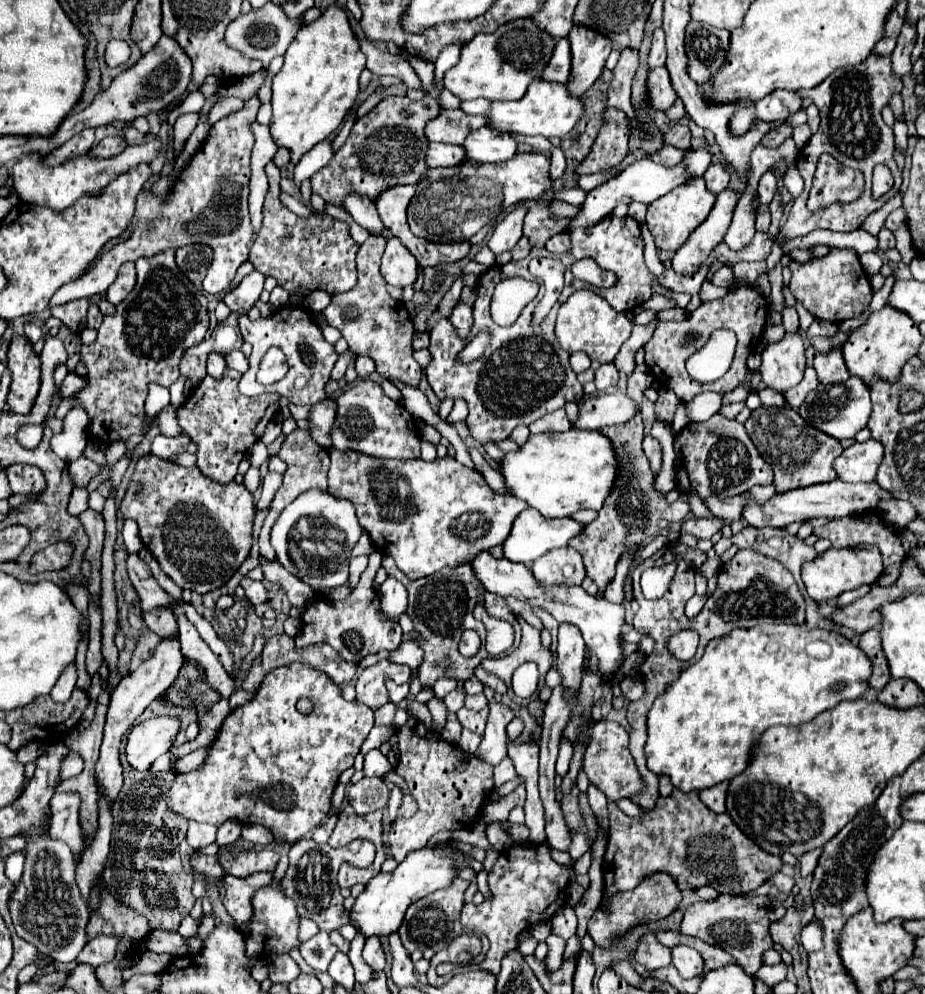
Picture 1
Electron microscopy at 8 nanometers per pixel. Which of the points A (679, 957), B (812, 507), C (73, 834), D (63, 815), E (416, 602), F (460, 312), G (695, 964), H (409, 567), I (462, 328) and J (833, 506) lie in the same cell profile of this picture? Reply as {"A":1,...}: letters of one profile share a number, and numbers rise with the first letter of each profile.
{"A":1,"B":2,"C":3,"D":3,"E":4,"F":5,"G":1,"H":6,"I":5,"J":2}

